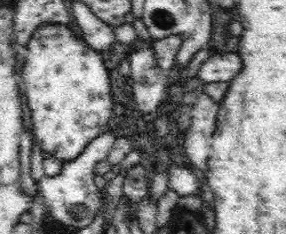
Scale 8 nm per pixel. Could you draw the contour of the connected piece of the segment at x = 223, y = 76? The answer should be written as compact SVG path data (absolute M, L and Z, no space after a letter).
M234 53L213 54L205 64L201 64L196 78L203 83L231 82L231 79L243 68L241 57Z

